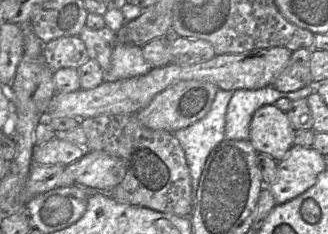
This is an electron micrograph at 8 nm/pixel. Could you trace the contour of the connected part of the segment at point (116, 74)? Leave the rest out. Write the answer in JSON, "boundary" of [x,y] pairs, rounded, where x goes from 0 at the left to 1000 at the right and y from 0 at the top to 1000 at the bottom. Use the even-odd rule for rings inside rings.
{"boundary":[[[357,184],[332,299],[317,308],[317,346],[357,346],[451,312],[463,295],[433,235],[433,201]]]}

